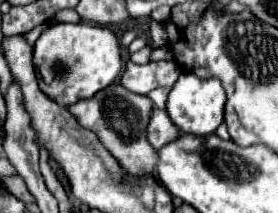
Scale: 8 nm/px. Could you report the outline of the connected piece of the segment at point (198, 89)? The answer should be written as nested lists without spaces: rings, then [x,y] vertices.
[[[180,73],[178,81],[174,83],[174,87],[168,95],[166,113],[170,115],[170,119],[182,133],[210,135],[224,121],[224,103],[226,103],[226,95],[224,95],[222,83],[218,79],[214,79],[214,77],[198,79],[194,73]]]

